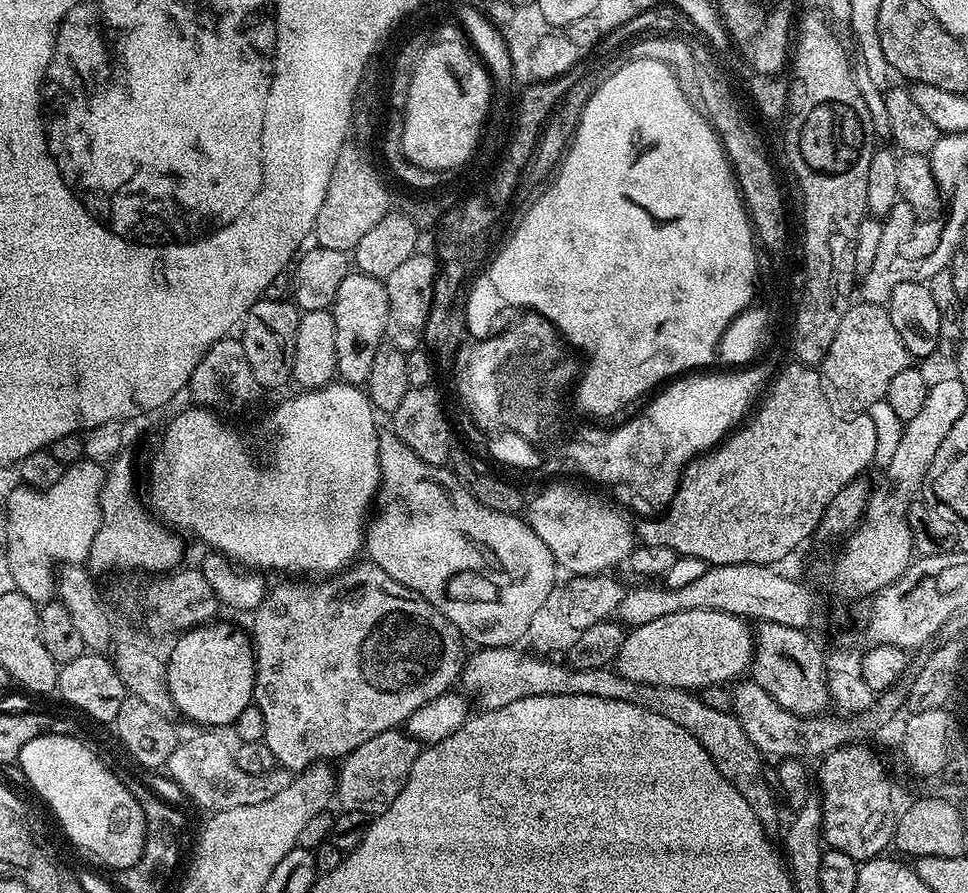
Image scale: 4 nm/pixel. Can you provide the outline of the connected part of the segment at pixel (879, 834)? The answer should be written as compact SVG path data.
M848 742L844 747L835 749L823 759L819 761L820 766L820 789L818 795L820 797L820 805L822 806L822 820L820 822L820 831L822 833L822 840L825 845L834 850L842 850L842 854L850 854L850 858L854 858L857 862L866 860L873 860L875 856L881 855L885 851L884 848L893 843L894 833L896 830L897 817L892 816L892 784L888 781L888 772L880 765L880 760L868 748L859 748L858 745L853 744L856 742Z

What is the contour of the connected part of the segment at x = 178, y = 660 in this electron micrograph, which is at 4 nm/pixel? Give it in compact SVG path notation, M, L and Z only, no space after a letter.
M220 623L201 624L199 628L190 628L187 632L177 635L172 653L166 656L168 685L177 713L200 724L196 726L207 726L212 730L223 729L223 724L235 725L238 714L242 714L242 710L246 710L246 706L253 703L252 691L256 677L256 650L251 635L245 629L243 632L232 624Z

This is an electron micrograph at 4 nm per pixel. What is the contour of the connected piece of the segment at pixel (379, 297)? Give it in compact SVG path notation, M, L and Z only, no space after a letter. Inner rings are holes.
M355 270L349 271L348 276L342 278L342 286L338 286L338 294L334 294L334 302L330 311L334 318L336 376L346 384L357 386L367 385L370 378L370 369L372 369L374 363L374 354L378 354L381 344L385 343L386 333L388 331L390 302L386 298L384 281L374 278L370 274L362 274Z

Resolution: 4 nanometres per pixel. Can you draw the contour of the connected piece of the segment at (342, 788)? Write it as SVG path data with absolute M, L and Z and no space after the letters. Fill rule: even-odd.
M404 730L374 734L370 742L362 742L362 746L343 757L341 768L336 772L335 803L340 803L339 807L346 812L361 812L369 818L381 816L390 802L398 798L410 766L414 766L421 750L422 744Z

